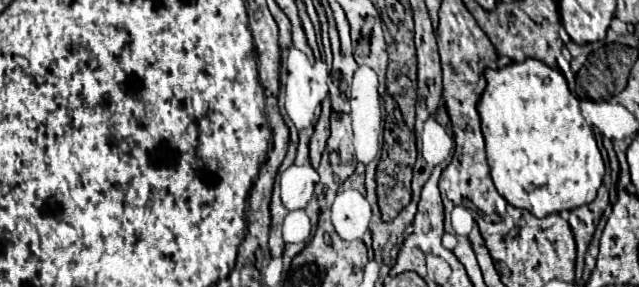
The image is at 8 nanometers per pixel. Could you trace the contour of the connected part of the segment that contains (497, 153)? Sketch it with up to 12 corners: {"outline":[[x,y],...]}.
{"outline":[[538,59],[488,69],[488,167],[540,219],[592,203],[594,131]]}

